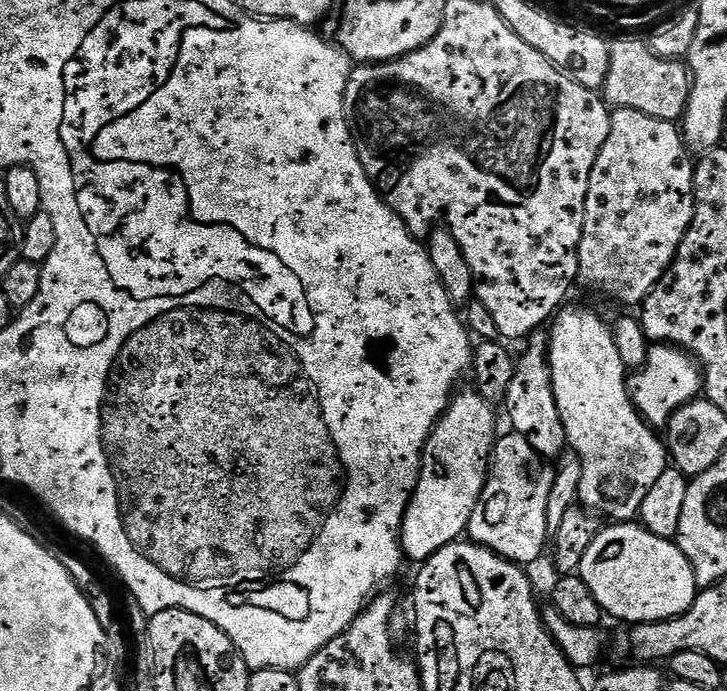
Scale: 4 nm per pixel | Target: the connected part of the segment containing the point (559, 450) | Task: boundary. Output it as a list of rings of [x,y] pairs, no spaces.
[[[544,330],[533,332],[528,337],[526,341],[528,349],[522,354],[519,353],[514,378],[510,378],[506,405],[508,404],[508,420],[512,423],[511,431],[526,438],[526,442],[530,442],[530,446],[541,458],[552,462],[565,453],[568,439],[552,389],[552,375],[548,365],[548,337],[549,333]]]

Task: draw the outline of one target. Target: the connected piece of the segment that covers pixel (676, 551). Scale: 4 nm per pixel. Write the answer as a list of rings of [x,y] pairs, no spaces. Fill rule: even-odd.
[[[612,522],[601,527],[578,574],[590,586],[590,594],[598,598],[601,609],[616,620],[625,620],[628,626],[672,620],[690,610],[698,595],[696,572],[680,545],[650,534],[639,522]]]

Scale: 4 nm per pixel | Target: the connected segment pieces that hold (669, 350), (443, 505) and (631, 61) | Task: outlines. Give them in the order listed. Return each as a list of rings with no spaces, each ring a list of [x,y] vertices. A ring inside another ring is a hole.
[[[653,343],[648,349],[644,367],[630,380],[630,395],[636,411],[649,425],[667,425],[674,410],[697,399],[702,392],[702,373],[695,360],[682,348]]]
[[[475,390],[462,392],[448,405],[424,443],[416,489],[400,527],[403,555],[415,562],[428,560],[467,533],[470,514],[474,514],[488,480],[488,465],[498,439],[495,407]]]
[[[643,39],[612,40],[608,45],[610,50],[610,70],[606,74],[606,82],[602,89],[602,99],[609,109],[625,108],[638,110],[642,114],[650,114],[650,118],[659,120],[679,121],[688,105],[688,91],[692,89],[692,77],[680,60],[667,60],[654,54]]]

